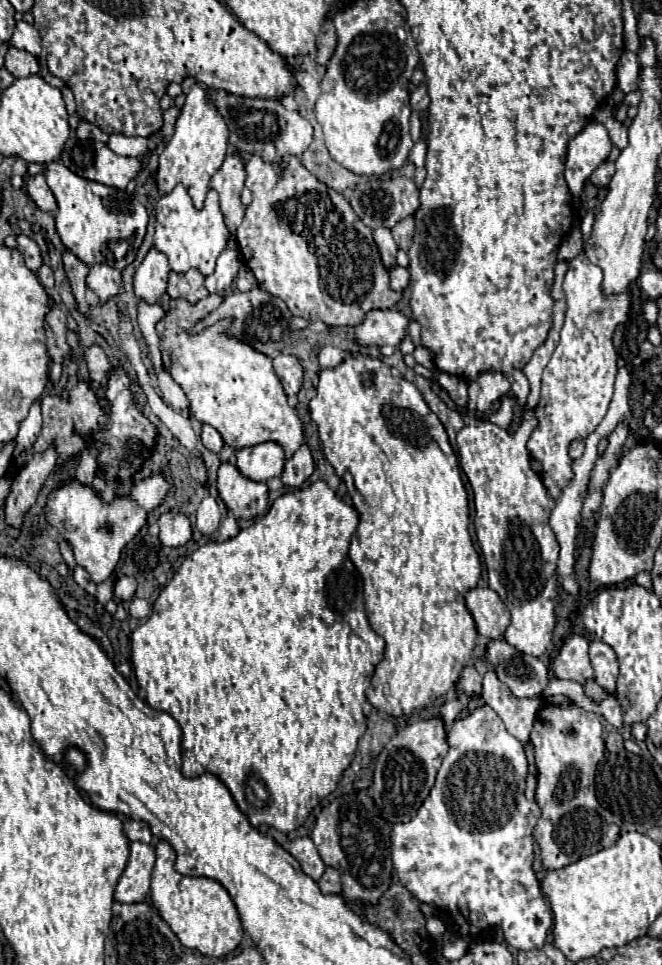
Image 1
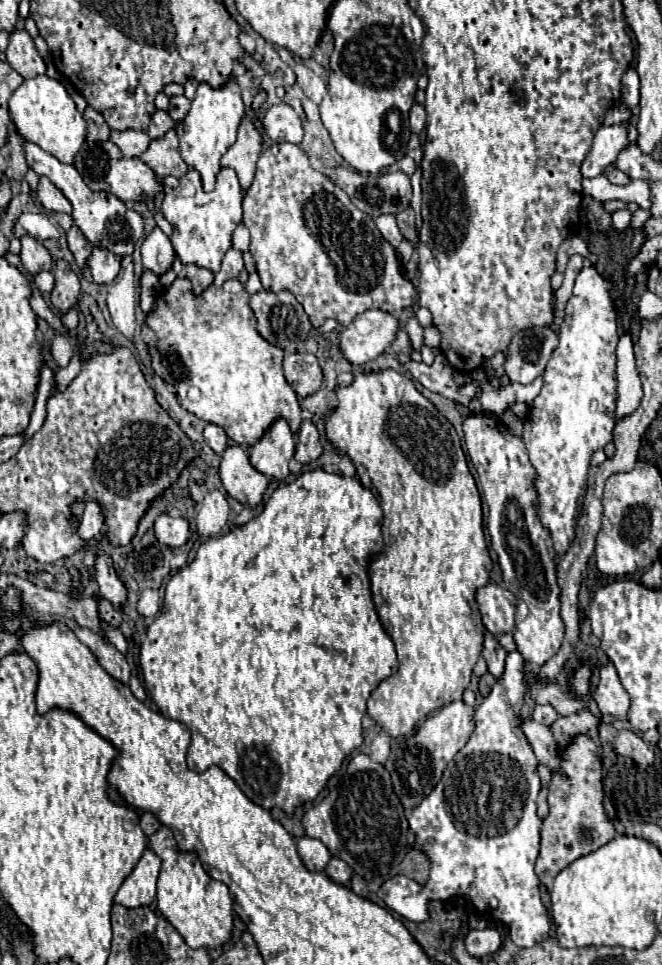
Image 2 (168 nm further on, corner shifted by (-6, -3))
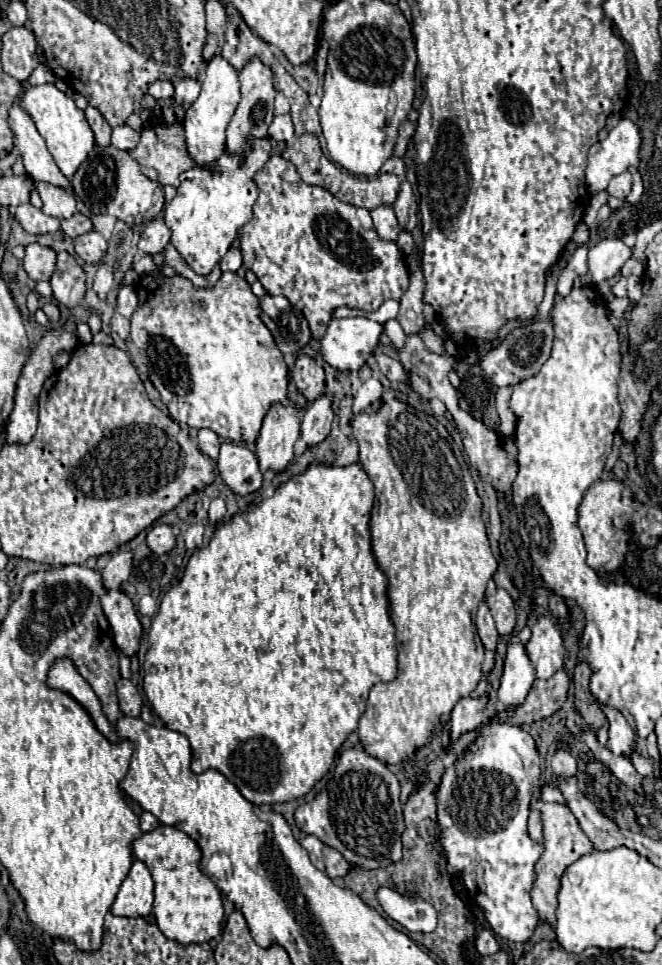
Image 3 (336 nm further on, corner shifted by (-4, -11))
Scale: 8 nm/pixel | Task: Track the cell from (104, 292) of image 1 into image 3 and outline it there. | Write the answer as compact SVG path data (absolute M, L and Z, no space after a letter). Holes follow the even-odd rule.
M95 230L75 238L73 244L75 244L75 254L83 258L87 264L99 264L107 256L107 240Z

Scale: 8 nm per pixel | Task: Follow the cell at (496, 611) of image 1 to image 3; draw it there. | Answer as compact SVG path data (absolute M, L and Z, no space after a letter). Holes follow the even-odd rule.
M497 588L493 594L485 596L485 602L489 604L489 610L495 618L497 632L501 636L509 636L515 628L515 604L513 604L511 596L507 594L507 590Z

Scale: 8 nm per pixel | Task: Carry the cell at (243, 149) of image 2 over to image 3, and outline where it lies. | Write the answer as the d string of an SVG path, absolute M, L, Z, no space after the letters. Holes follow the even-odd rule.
M259 58L249 60L249 64L239 72L239 82L241 82L241 102L235 110L235 116L231 118L227 126L227 144L225 150L229 154L239 154L245 156L249 154L249 138L265 138L267 128L273 120L273 98L277 90L273 88L273 74L267 66L261 64Z

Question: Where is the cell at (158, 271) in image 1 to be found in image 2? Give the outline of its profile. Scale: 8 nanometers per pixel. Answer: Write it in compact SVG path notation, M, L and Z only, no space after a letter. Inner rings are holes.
M155 226L141 244L141 256L143 256L143 266L153 270L155 274L165 274L175 258L175 250L169 242L169 238L163 234L159 226Z

